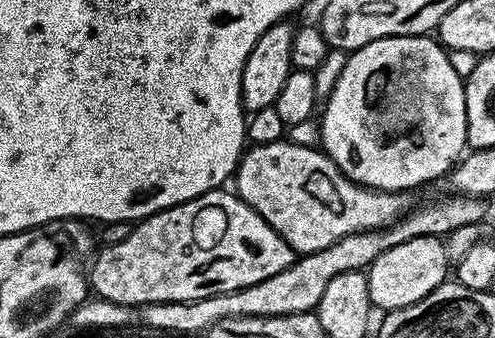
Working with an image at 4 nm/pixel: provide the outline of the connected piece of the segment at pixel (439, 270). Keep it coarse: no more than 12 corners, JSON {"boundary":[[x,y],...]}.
{"boundary":[[410,238],[366,271],[372,307],[417,304],[448,277],[444,239]]}

